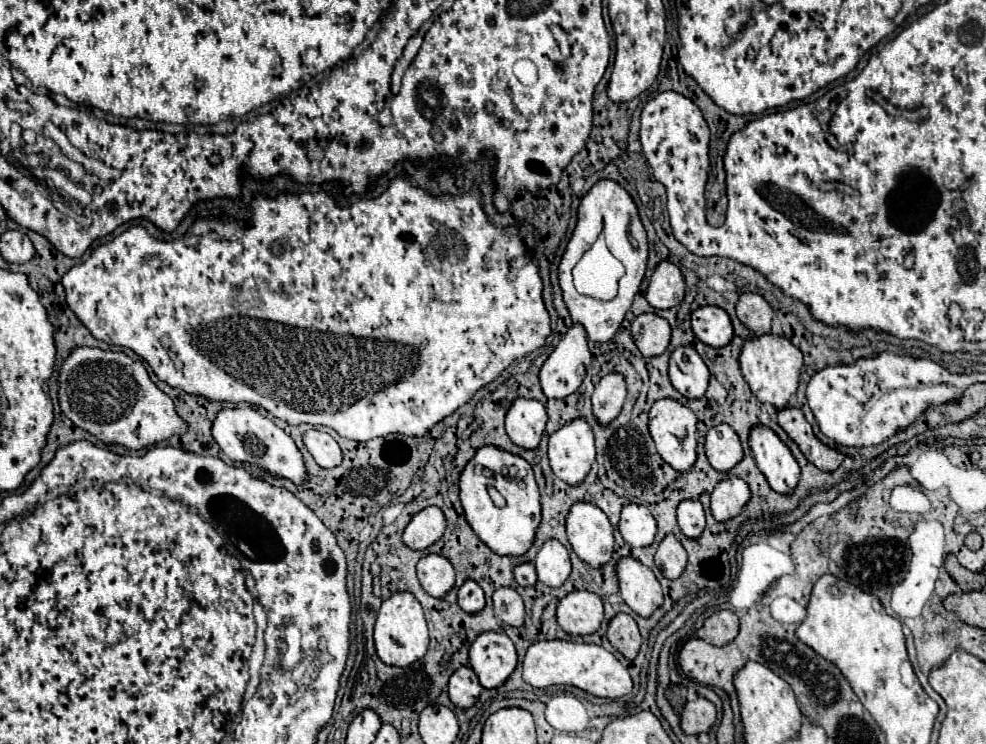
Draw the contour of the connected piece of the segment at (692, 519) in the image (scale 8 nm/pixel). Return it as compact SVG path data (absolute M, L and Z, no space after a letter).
M681 501L677 507L677 519L679 527L685 537L699 539L705 529L705 513L699 501Z

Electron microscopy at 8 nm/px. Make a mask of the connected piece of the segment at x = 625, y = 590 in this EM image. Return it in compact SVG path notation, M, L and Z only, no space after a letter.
M633 557L619 559L617 577L621 581L619 593L623 601L641 617L649 619L655 609L663 605L663 593L653 571Z

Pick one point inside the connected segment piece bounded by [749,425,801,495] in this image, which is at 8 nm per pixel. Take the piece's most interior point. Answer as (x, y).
(774, 459)

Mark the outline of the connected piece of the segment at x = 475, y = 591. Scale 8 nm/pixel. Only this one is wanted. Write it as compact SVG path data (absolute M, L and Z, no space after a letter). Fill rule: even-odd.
M465 581L459 589L459 607L465 613L479 613L485 607L485 595L483 589L475 581Z

